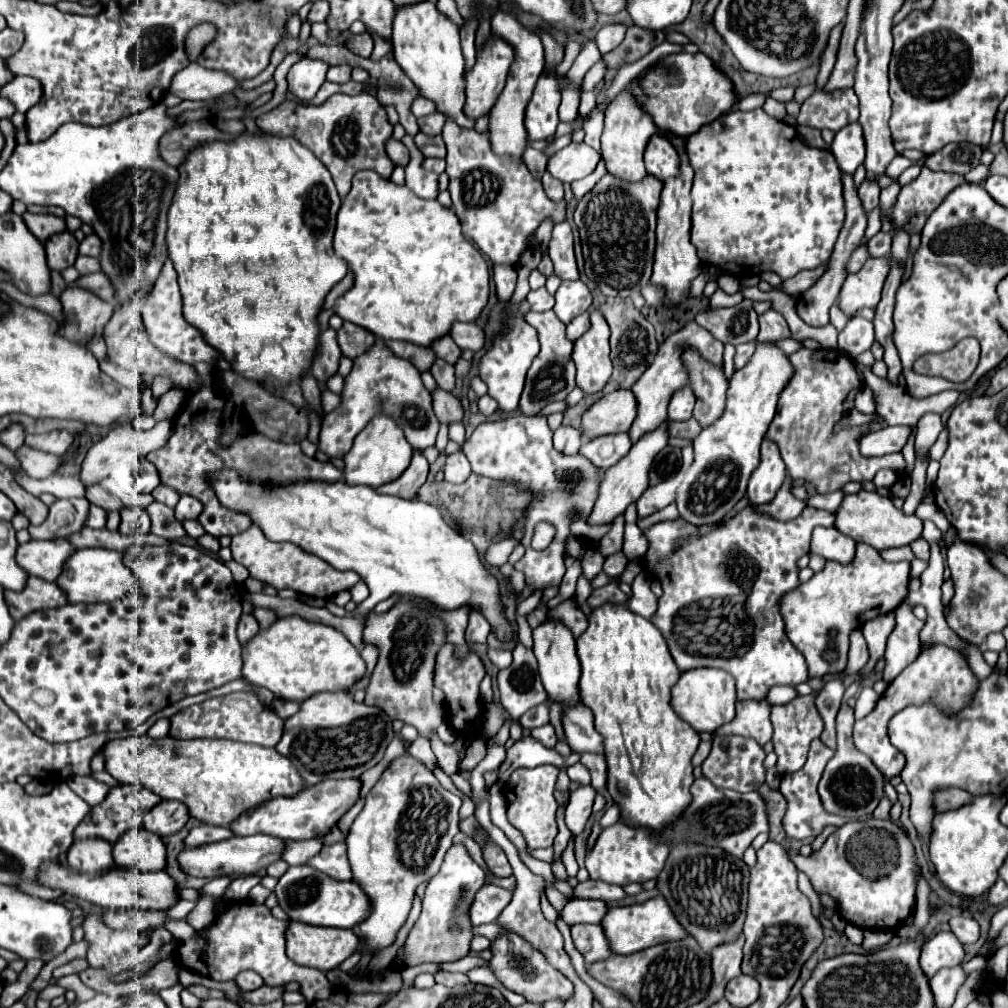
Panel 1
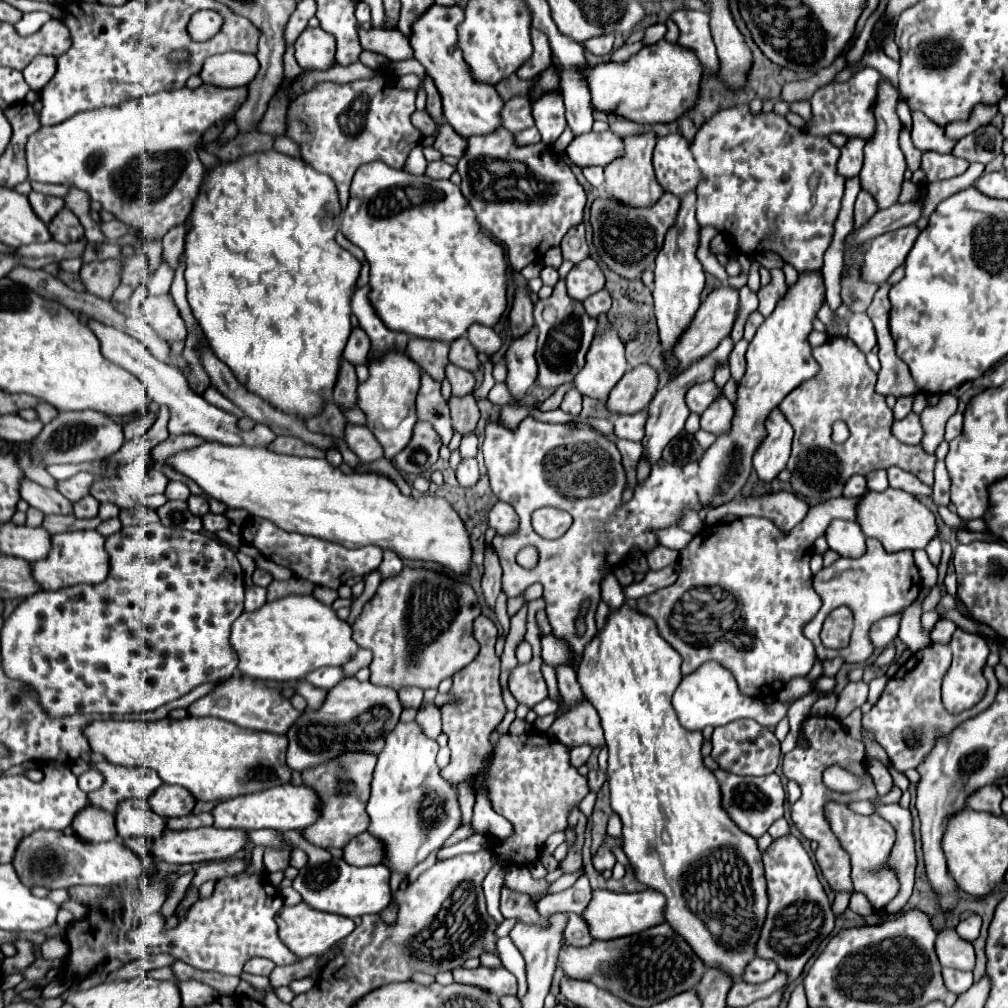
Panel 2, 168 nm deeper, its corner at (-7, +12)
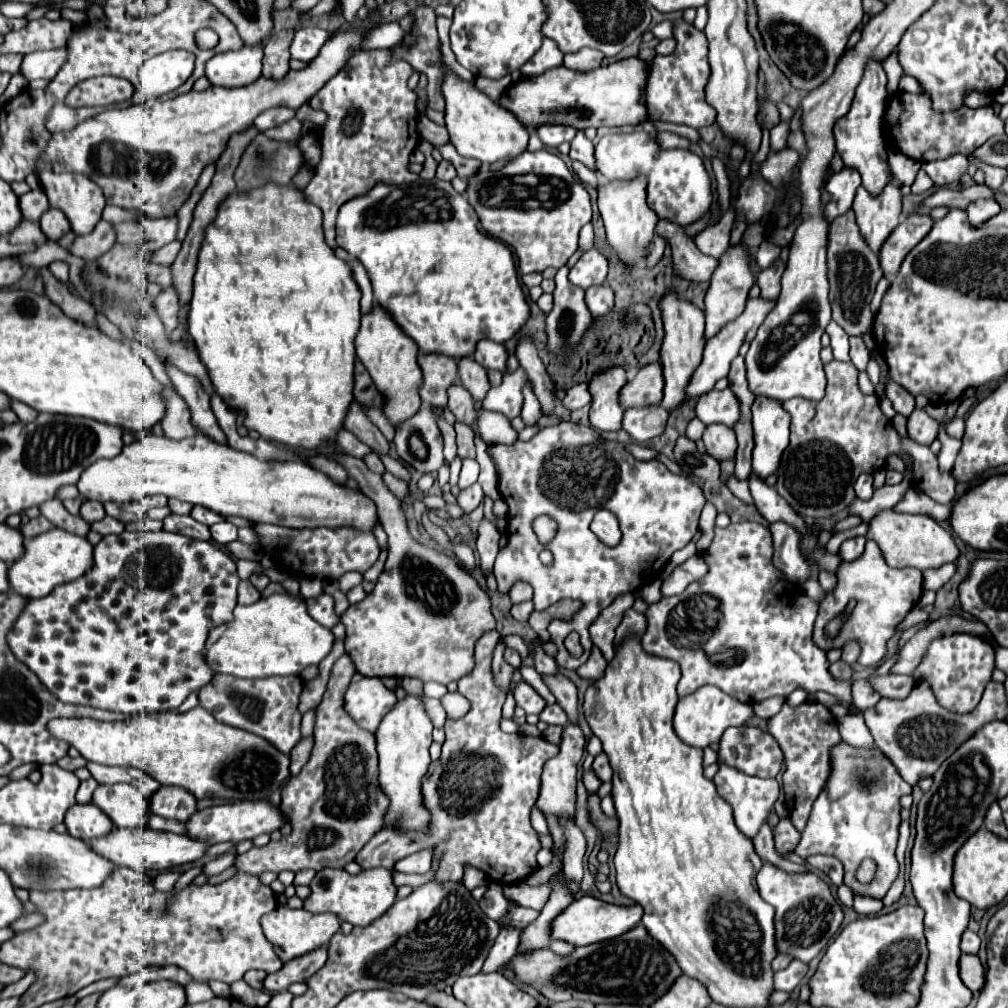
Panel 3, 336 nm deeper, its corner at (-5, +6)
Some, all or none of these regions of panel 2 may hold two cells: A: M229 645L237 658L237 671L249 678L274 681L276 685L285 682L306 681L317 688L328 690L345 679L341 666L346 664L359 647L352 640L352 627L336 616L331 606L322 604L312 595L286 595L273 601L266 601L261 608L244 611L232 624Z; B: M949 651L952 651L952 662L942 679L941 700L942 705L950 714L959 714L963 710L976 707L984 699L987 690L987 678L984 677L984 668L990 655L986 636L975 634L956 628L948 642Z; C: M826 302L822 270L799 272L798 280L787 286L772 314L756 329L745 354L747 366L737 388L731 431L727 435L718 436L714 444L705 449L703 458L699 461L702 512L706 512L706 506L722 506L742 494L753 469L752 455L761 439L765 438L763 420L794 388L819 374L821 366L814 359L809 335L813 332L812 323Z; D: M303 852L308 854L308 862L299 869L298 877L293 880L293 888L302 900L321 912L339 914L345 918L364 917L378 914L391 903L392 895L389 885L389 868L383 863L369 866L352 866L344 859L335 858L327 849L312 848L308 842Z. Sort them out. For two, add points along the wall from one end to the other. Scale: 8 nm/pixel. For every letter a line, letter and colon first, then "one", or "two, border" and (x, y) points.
A: two, border (340, 667), (338, 665), (318, 667), (309, 671), (301, 680)
B: one
C: one
D: one

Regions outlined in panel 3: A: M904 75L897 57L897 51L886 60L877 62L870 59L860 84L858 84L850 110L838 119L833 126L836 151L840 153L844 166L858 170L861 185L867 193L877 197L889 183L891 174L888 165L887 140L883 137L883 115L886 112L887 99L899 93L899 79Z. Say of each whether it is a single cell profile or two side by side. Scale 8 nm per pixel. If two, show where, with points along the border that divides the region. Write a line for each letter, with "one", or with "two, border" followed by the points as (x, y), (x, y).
A: two, border (881, 62), (886, 76), (885, 90), (887, 98)

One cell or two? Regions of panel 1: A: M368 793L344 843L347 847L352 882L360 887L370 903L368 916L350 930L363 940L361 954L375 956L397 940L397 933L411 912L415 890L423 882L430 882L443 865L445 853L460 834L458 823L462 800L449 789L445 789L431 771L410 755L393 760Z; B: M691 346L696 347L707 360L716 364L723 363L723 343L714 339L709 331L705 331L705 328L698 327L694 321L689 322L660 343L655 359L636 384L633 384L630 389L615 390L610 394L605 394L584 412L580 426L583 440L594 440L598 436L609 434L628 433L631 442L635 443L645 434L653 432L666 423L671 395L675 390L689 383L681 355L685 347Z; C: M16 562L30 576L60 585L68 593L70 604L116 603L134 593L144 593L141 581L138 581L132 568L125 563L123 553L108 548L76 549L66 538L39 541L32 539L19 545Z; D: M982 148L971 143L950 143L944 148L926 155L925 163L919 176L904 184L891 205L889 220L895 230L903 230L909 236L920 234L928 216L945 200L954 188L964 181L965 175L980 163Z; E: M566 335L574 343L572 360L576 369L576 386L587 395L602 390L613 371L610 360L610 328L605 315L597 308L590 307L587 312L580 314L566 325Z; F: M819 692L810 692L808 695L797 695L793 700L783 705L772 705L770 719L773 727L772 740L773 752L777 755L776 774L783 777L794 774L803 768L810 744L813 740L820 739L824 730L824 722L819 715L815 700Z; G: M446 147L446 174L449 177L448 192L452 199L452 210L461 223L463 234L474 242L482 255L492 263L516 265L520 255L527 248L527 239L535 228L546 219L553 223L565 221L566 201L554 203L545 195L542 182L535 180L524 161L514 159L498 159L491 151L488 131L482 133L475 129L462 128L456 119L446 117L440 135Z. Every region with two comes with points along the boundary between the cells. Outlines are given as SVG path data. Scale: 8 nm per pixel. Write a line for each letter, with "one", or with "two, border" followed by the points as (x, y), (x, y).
A: one
B: two, border (630, 388), (636, 402), (636, 414), (627, 430), (628, 432)
C: two, border (76, 549), (66, 561), (64, 569), (56, 578), (56, 581)
D: two, border (923, 165), (935, 171), (954, 172), (963, 177)
E: two, border (588, 310), (589, 326), (574, 343)
F: one
G: one

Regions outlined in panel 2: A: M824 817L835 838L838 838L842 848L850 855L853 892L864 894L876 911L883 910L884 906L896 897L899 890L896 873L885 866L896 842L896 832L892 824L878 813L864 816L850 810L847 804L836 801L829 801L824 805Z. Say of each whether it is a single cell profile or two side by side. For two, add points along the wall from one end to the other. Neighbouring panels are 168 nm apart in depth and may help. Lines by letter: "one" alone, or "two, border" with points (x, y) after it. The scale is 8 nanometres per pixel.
A: one

